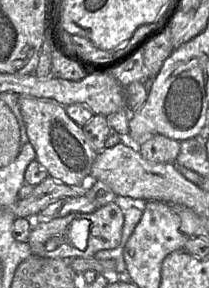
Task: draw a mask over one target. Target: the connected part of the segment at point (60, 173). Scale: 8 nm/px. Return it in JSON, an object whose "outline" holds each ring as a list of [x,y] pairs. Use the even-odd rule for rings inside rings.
{"outline":[[[19,95],[19,106],[36,160],[45,167],[48,175],[67,185],[87,184],[98,151],[90,145],[83,128],[68,116],[65,107],[53,99],[27,95]]]}

